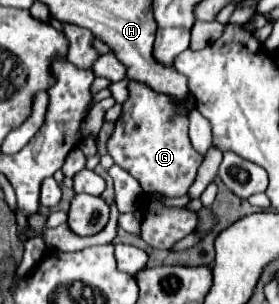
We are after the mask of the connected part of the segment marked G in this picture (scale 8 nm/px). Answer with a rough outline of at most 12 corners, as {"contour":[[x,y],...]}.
{"contour":[[130,81],[108,153],[146,193],[182,197],[202,163],[188,117]]}

